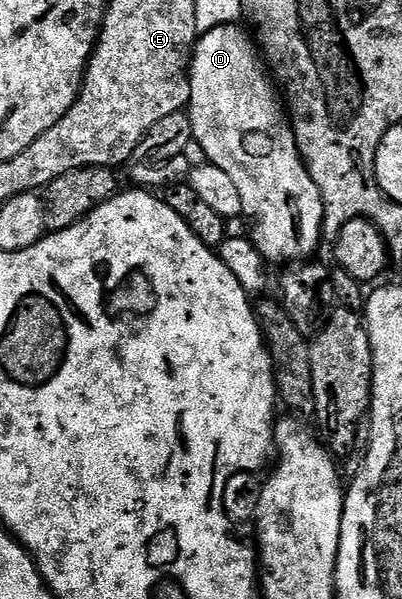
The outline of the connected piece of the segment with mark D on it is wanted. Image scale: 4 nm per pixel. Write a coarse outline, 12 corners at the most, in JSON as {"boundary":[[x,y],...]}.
{"boundary":[[242,25],[191,56],[189,115],[264,263],[310,259],[321,192]]}

